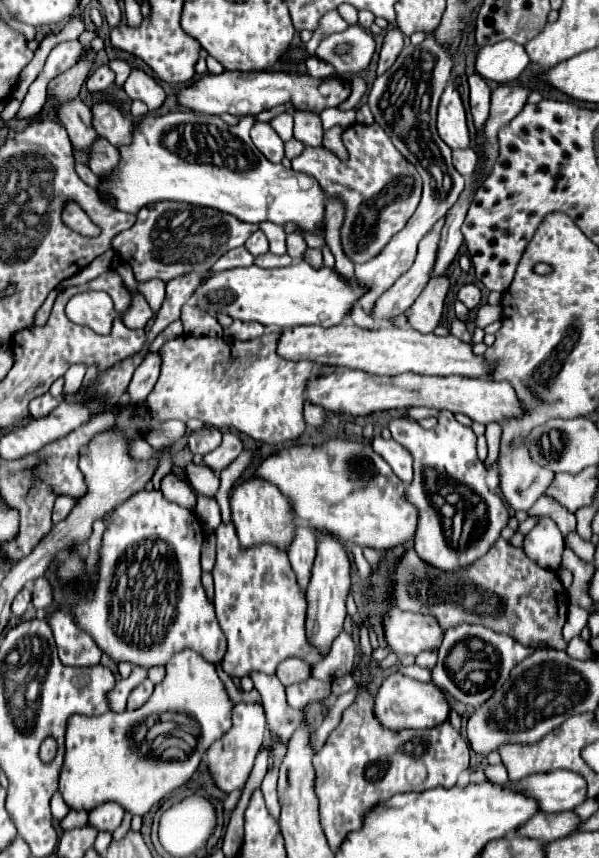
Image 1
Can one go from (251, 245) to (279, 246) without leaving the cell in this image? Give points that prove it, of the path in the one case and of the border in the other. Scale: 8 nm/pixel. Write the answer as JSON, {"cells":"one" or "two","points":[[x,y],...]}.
{"cells":"two","points":[[259,229],[262,230],[262,232],[264,232],[264,234],[266,235],[266,238],[268,238],[269,251]]}

